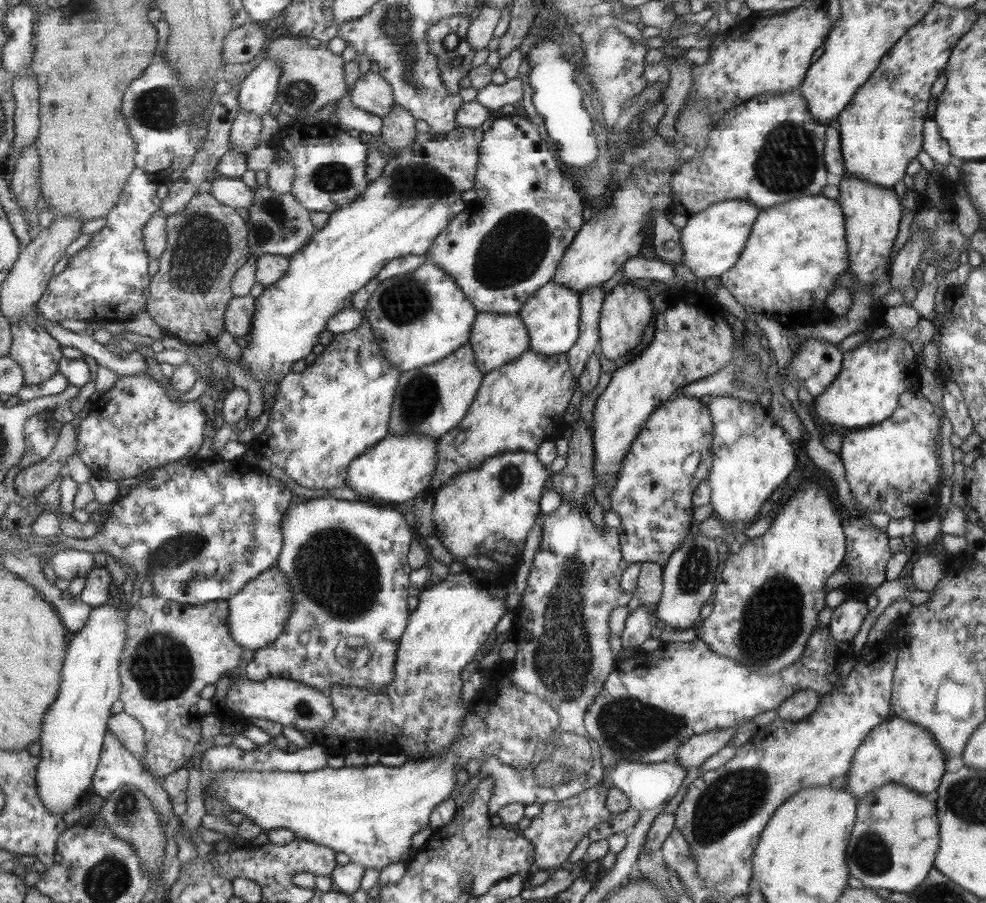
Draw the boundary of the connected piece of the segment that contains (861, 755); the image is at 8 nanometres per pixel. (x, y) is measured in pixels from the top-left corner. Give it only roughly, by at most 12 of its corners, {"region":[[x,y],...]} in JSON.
{"region":[[901,717],[859,744],[844,790],[899,783],[928,796],[945,774],[942,748]]}

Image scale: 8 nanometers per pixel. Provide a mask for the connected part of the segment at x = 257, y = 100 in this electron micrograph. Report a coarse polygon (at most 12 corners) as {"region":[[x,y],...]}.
{"region":[[259,65],[240,84],[240,111],[261,118],[279,99],[282,68]]}

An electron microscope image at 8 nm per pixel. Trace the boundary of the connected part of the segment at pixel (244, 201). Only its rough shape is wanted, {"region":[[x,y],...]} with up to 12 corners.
{"region":[[211,177],[206,189],[223,204],[249,209],[256,192],[242,179]]}

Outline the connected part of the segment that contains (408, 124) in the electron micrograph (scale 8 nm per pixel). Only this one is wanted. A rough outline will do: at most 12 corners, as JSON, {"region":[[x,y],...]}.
{"region":[[400,104],[385,117],[382,142],[394,157],[417,138],[417,117]]}

